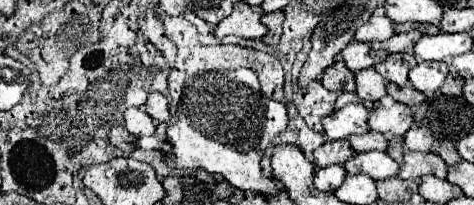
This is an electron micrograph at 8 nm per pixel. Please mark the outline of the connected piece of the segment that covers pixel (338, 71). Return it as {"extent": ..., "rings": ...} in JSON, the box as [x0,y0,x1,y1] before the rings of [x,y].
{"extent":[322,60,356,92],"rings":[[[336,60],[332,66],[326,68],[326,72],[322,74],[322,84],[328,90],[348,90],[354,92],[356,84],[354,84],[354,72],[350,72],[344,64],[344,60]]]}

